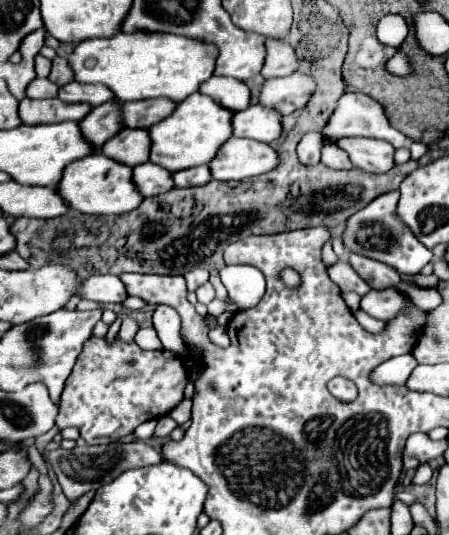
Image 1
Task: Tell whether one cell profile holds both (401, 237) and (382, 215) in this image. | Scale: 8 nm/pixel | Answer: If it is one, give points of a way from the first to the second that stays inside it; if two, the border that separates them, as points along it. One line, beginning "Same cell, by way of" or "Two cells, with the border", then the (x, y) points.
Same cell, by way of (392, 227)

